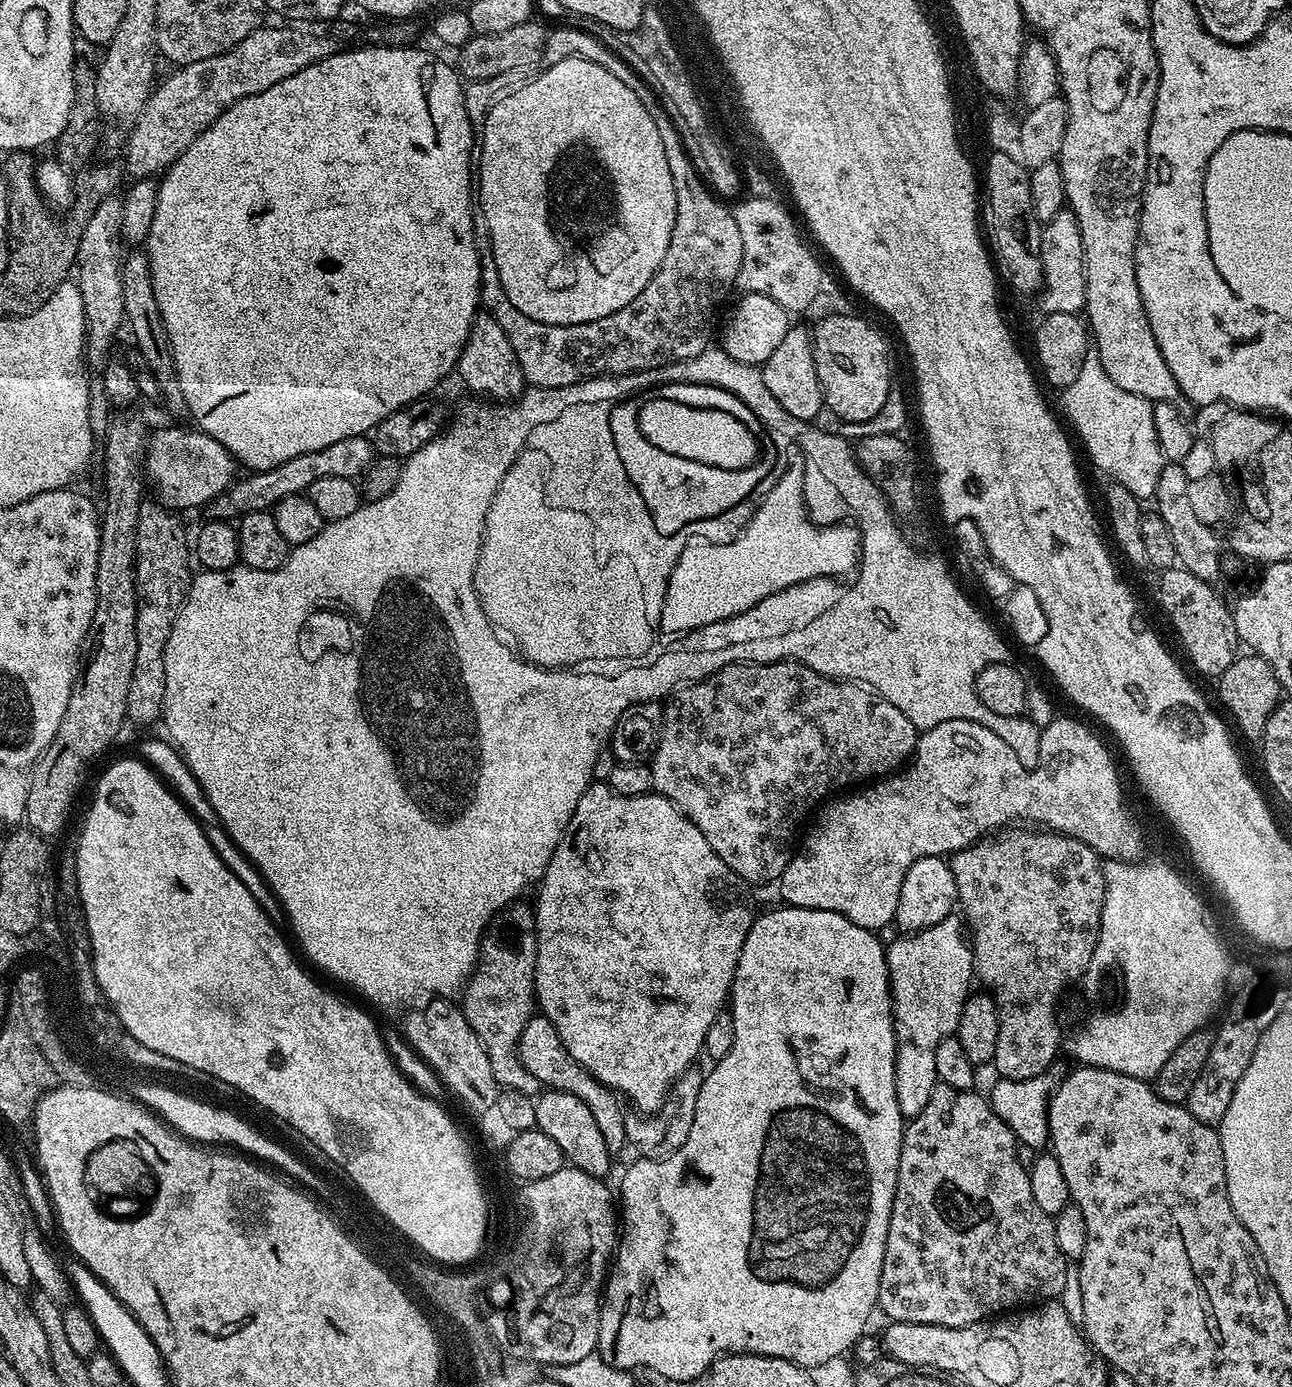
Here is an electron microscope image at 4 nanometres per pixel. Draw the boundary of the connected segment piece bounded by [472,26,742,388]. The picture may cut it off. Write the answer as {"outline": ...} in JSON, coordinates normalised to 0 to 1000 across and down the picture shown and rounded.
{"outline":[[[448,19],[443,19],[441,37],[472,50],[472,53],[476,53],[484,62],[488,62],[488,65],[497,71],[500,79],[503,79],[503,85],[506,85],[506,91],[509,91],[509,97],[512,97],[512,108],[515,108],[519,128],[522,128],[523,159],[519,180],[515,180],[512,192],[509,192],[500,209],[497,209],[488,221],[481,221],[481,224],[475,224],[475,226],[469,226],[469,229],[463,229],[460,232],[429,235],[407,229],[407,226],[392,215],[389,200],[385,200],[385,192],[382,192],[376,157],[374,154],[366,155],[368,180],[372,184],[374,224],[382,228],[389,238],[392,238],[392,244],[395,244],[395,249],[398,249],[401,264],[404,264],[406,275],[413,280],[434,280],[457,274],[459,271],[481,271],[484,268],[498,268],[501,265],[512,265],[514,262],[537,259],[549,251],[554,221],[563,215],[563,210],[567,210],[570,198],[574,192],[574,169],[571,169],[571,160],[568,160],[567,150],[557,147],[557,144],[530,107],[521,84],[517,84],[513,76],[508,73],[509,67],[467,30]]]}

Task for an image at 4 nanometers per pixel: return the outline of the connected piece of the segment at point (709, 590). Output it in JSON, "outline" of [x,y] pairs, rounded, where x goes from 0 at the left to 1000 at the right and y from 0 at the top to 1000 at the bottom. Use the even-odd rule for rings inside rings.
{"outline":[[[618,324],[610,326],[611,335],[605,345],[602,345],[602,348],[599,351],[591,357],[590,362],[585,366],[585,369],[590,369],[591,375],[596,376],[596,373],[599,373],[602,376],[602,384],[579,384],[580,378],[576,380],[564,392],[547,393],[543,394],[542,397],[534,395],[525,402],[525,405],[521,407],[520,413],[517,417],[517,425],[514,429],[512,434],[512,443],[511,443],[510,455],[522,456],[521,457],[529,457],[536,455],[538,453],[550,451],[551,446],[553,449],[556,449],[556,444],[560,447],[568,446],[570,440],[571,443],[574,442],[577,438],[584,436],[584,428],[576,428],[574,424],[576,422],[584,422],[579,420],[584,420],[587,417],[590,418],[596,418],[594,421],[590,421],[588,425],[585,425],[585,428],[591,427],[591,424],[598,424],[599,426],[604,426],[608,423],[608,411],[622,411],[622,418],[630,417],[630,401],[632,401],[632,414],[634,412],[656,412],[656,410],[659,410],[659,407],[663,407],[663,384],[659,384],[659,381],[644,381],[644,384],[635,384],[633,379],[625,372],[625,366],[622,360],[607,360],[607,356],[611,356],[611,353],[615,355],[613,359],[622,359],[622,358],[622,340],[624,339],[624,333],[622,329]],[[591,412],[598,412],[598,415],[587,415]],[[571,433],[576,433],[576,437],[571,437]]]}

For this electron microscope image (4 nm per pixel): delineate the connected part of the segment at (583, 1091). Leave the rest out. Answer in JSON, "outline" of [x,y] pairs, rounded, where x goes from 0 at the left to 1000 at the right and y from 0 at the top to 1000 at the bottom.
{"outline":[[[420,731],[413,732],[412,735],[409,736],[402,746],[401,758],[406,770],[410,771],[410,774],[413,774],[413,777],[416,777],[416,780],[420,783],[432,787],[440,787],[444,789],[444,792],[450,792],[450,795],[454,795],[457,803],[460,803],[460,809],[463,809],[463,815],[466,815],[466,820],[469,820],[471,831],[477,832],[479,831],[480,827],[484,827],[483,806],[485,802],[484,800],[480,800],[479,795],[481,795],[481,794],[478,792],[478,788],[466,780],[463,780],[463,777],[456,774],[440,760],[438,754],[435,754],[435,748],[432,748],[430,740]]]}

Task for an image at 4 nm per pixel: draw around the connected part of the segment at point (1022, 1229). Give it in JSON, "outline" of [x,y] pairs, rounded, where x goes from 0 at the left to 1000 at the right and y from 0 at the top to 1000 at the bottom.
{"outline":[[[725,781],[724,785],[720,789],[720,795],[717,795],[717,798],[714,799],[714,803],[705,805],[702,808],[700,814],[700,820],[698,820],[698,832],[695,838],[695,852],[693,853],[693,860],[692,861],[692,867],[690,867],[690,875],[689,875],[689,884],[686,890],[686,904],[683,910],[683,921],[680,927],[680,936],[678,939],[680,945],[685,946],[690,953],[711,953],[711,955],[722,955],[723,956],[732,956],[733,957],[744,957],[745,956],[751,956],[752,955],[758,955],[764,952],[765,950],[770,950],[772,947],[779,947],[781,944],[789,944],[793,942],[801,942],[806,939],[814,939],[824,932],[824,928],[827,926],[827,914],[827,909],[824,908],[822,901],[819,901],[819,893],[816,893],[816,887],[817,886],[817,880],[815,877],[810,877],[809,874],[803,870],[803,867],[800,867],[800,861],[797,859],[797,849],[796,849],[796,842],[794,839],[789,837],[790,828],[788,827],[788,823],[785,817],[783,816],[782,812],[779,810],[767,799],[765,794],[758,790],[755,786],[745,787],[745,786],[738,786],[735,783],[729,781]]]}

